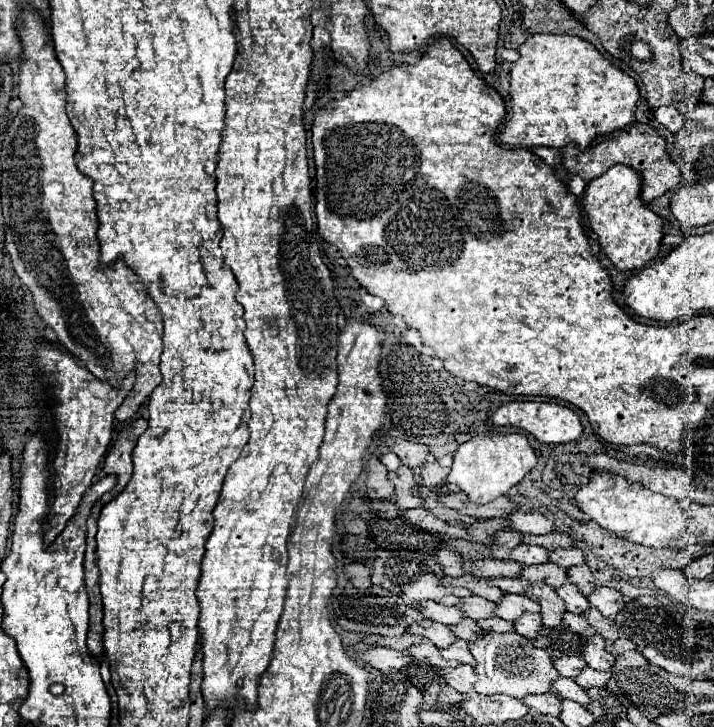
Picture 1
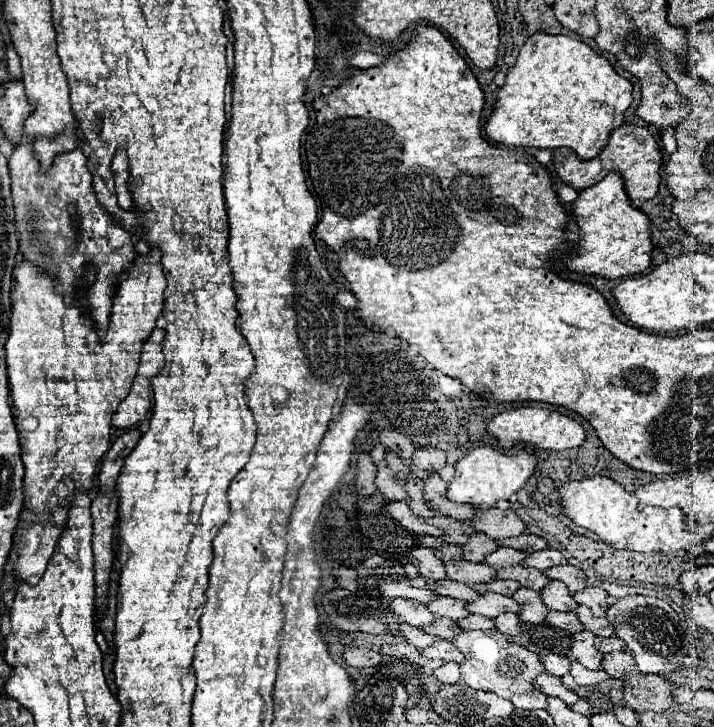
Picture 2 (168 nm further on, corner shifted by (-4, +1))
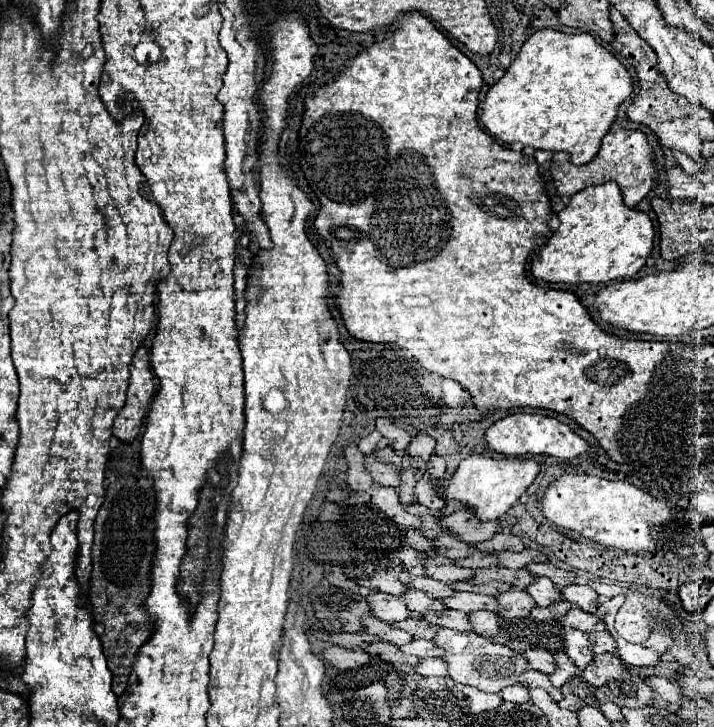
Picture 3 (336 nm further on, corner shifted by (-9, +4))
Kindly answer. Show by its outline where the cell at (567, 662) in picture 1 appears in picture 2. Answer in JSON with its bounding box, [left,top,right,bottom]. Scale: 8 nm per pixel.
[542,654,570,676]

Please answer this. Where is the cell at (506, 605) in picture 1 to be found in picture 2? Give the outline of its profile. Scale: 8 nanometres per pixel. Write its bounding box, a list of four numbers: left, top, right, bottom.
[468,594,520,618]

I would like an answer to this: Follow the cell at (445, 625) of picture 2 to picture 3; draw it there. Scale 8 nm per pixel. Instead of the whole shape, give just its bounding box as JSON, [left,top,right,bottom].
[393,617,439,639]

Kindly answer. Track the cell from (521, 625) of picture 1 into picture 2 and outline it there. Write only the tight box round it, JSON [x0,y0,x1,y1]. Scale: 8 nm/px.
[494,612,520,636]

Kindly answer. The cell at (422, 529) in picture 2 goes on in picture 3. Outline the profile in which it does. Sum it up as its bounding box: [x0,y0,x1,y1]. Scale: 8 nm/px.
[371,485,421,529]

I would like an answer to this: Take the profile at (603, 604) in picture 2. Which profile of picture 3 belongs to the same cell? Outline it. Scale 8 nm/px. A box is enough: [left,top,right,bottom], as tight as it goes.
[561,585,597,613]

